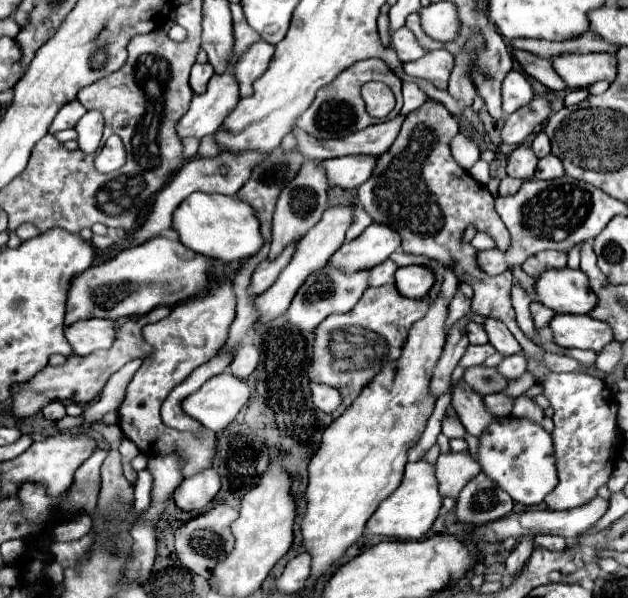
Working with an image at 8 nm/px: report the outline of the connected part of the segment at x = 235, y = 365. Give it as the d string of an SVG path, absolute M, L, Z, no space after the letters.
M244 343L240 345L240 349L236 351L232 363L228 365L228 373L232 373L238 379L246 379L258 365L258 351L252 343Z

